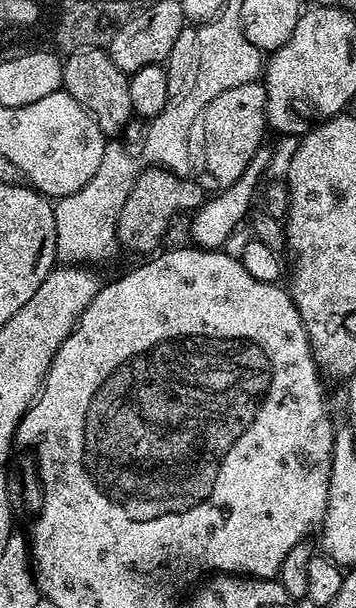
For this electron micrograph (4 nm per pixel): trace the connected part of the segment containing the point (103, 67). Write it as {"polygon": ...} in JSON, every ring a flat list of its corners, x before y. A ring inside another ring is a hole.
{"polygon":[[101,47,84,49,65,57,62,66,62,88,93,116,103,135,116,138,133,119,129,95,129,75,118,68,109,53]]}

